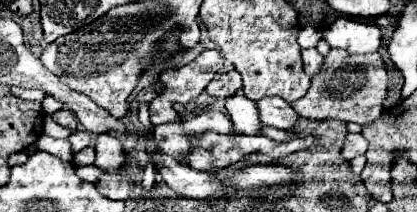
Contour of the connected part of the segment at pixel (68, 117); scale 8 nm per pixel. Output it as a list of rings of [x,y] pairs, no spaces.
[[[60,110],[60,112],[52,114],[52,120],[56,124],[64,126],[64,128],[70,128],[70,130],[76,130],[76,126],[78,126],[78,120],[76,120],[76,116],[70,110]]]

